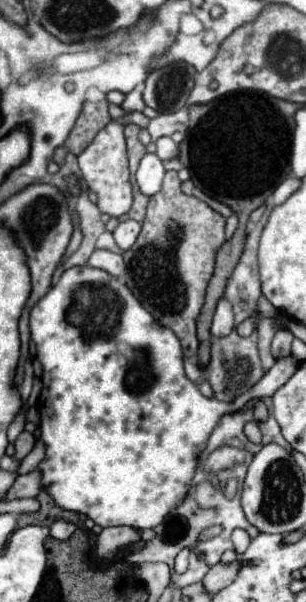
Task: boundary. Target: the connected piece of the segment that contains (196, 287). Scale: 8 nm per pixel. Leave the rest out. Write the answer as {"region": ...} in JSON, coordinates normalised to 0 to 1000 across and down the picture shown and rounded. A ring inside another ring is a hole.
{"region":[[[542,284],[529,314],[490,327],[444,404],[399,427],[412,437],[412,473],[523,540],[575,553],[601,593],[621,596],[647,583],[641,530],[667,503],[673,473],[699,453],[706,414],[739,397],[739,364],[667,334],[601,324],[588,307],[582,284]]]}

